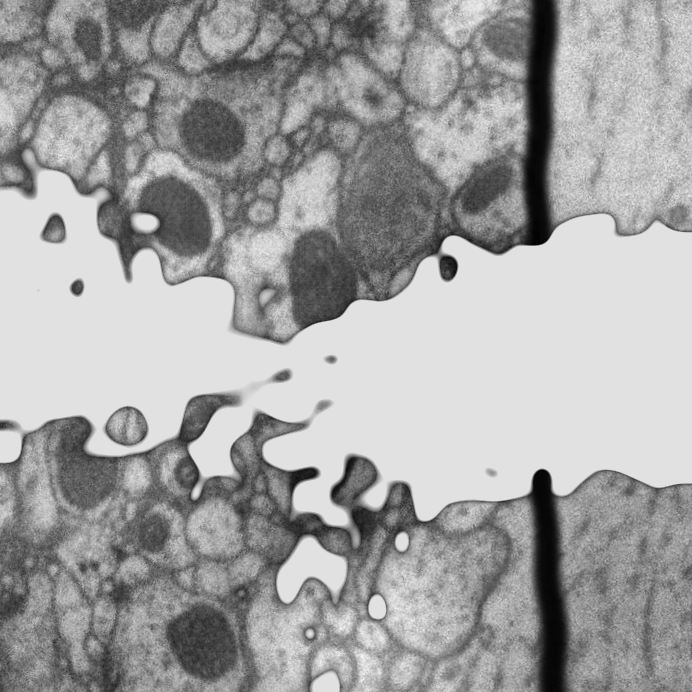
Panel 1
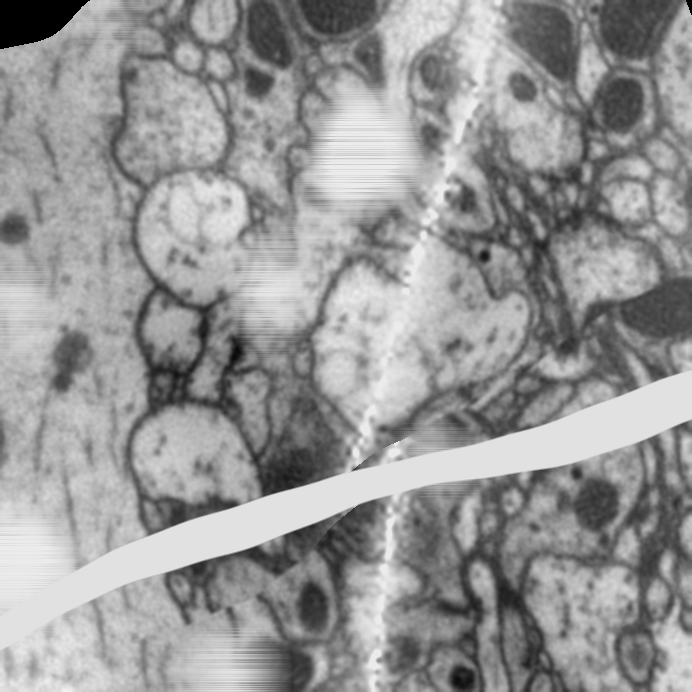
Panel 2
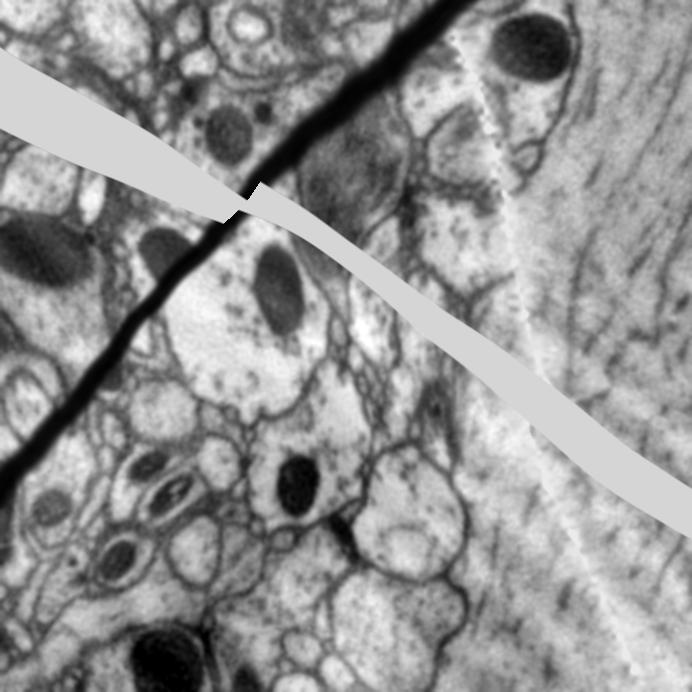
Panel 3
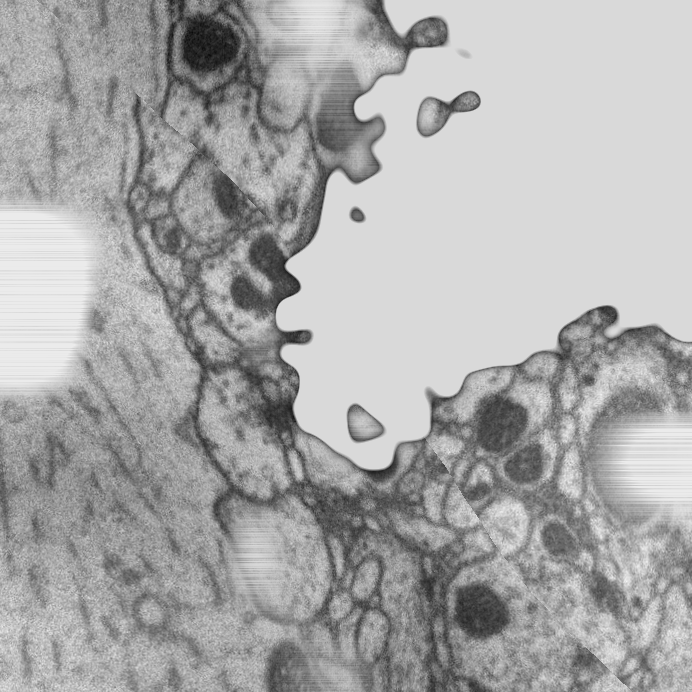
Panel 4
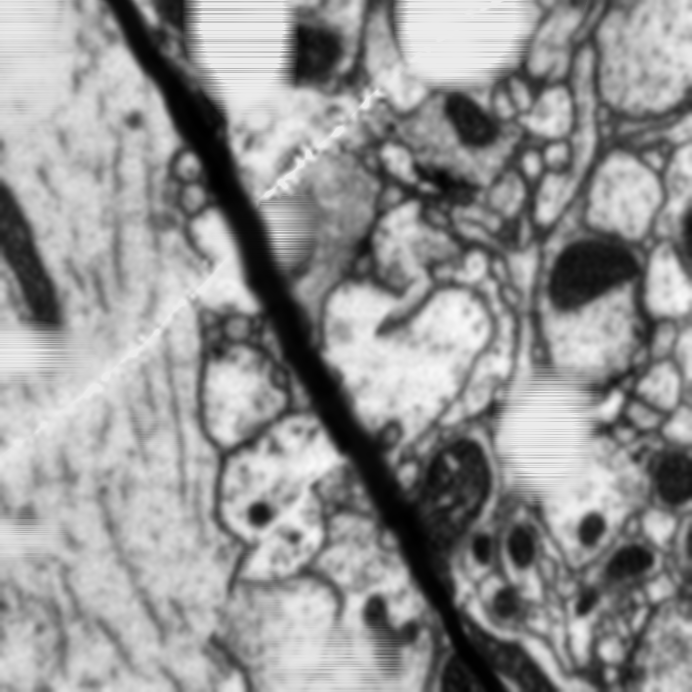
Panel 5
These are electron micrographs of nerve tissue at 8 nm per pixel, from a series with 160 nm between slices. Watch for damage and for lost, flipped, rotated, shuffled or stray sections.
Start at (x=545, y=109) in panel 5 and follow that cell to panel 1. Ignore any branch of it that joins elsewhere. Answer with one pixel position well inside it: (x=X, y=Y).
(x=78, y=22)

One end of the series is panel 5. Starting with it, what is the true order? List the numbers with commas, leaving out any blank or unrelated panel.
5, 2, 3, 1, 4

